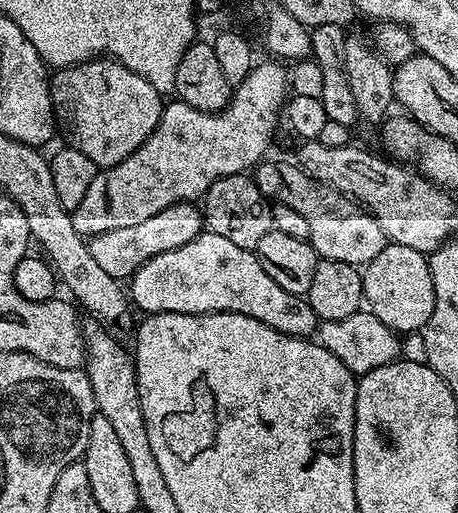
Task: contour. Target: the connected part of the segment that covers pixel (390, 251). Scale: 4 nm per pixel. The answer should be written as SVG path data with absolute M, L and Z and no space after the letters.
M388 244L373 260L362 267L363 301L381 324L390 330L406 336L419 331L427 325L429 316L433 316L435 303L435 285L429 272L428 255L417 252L417 248L405 248Z

